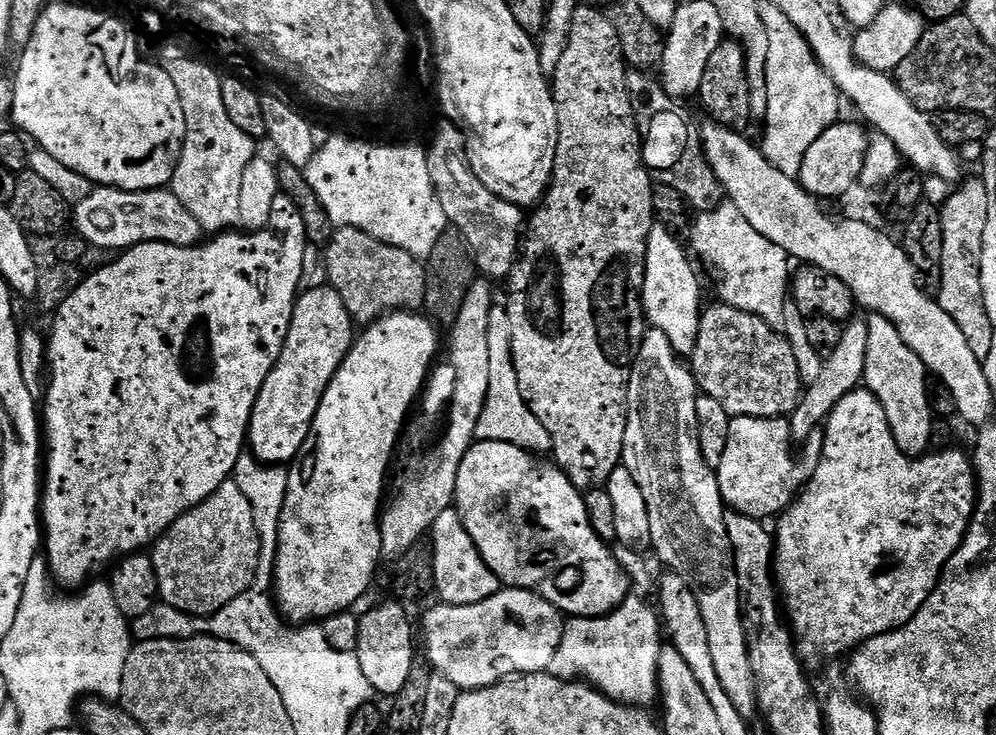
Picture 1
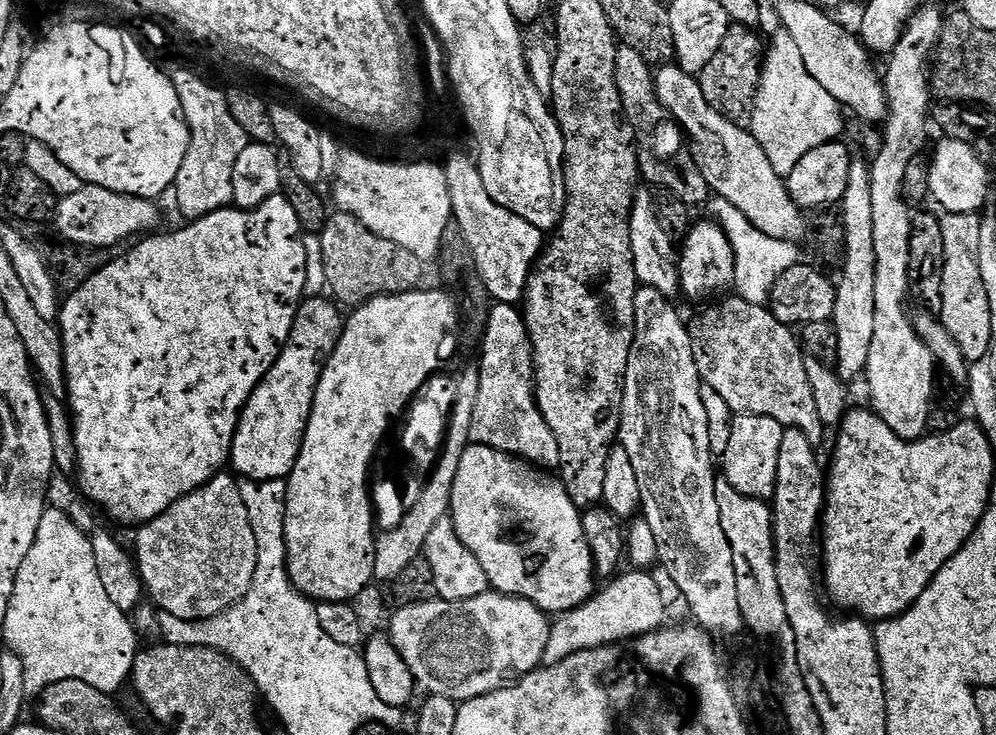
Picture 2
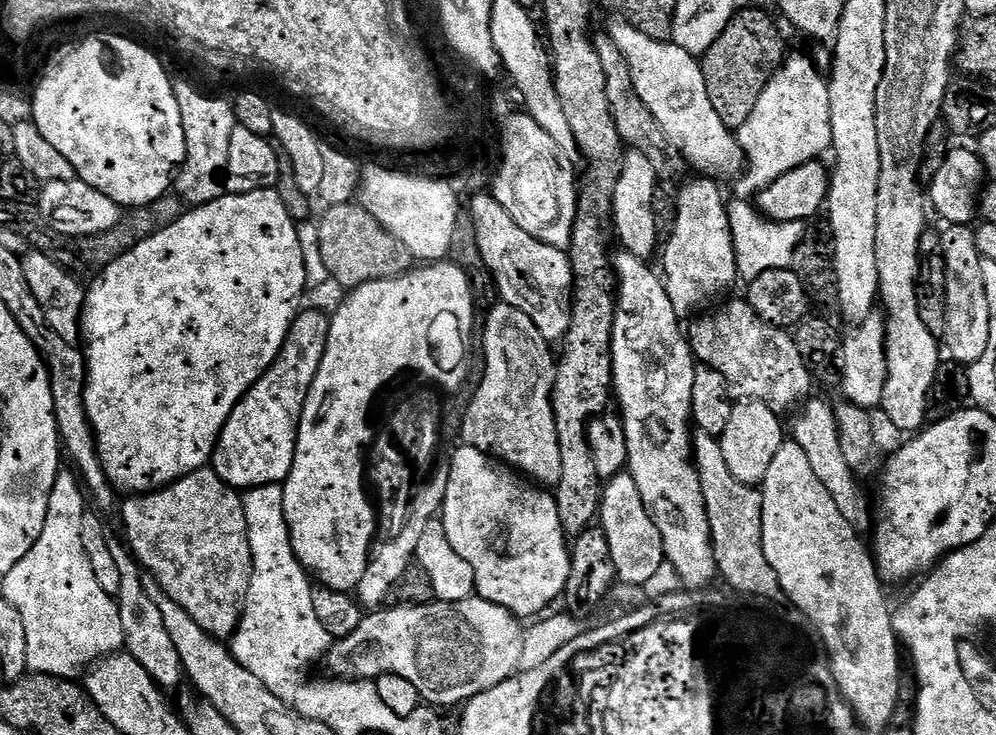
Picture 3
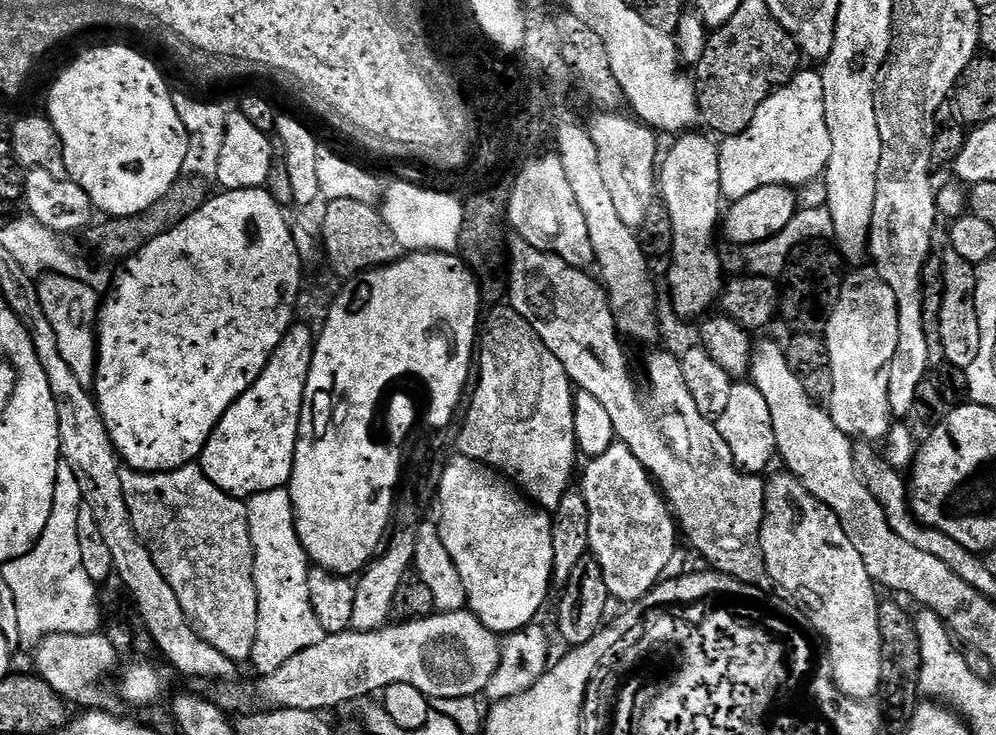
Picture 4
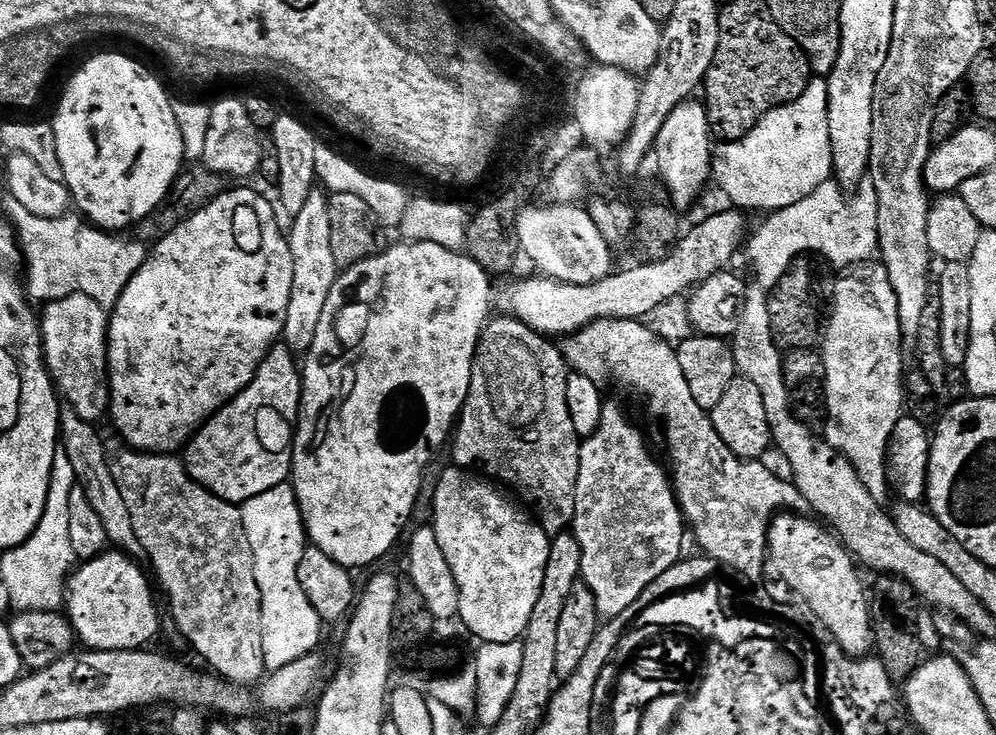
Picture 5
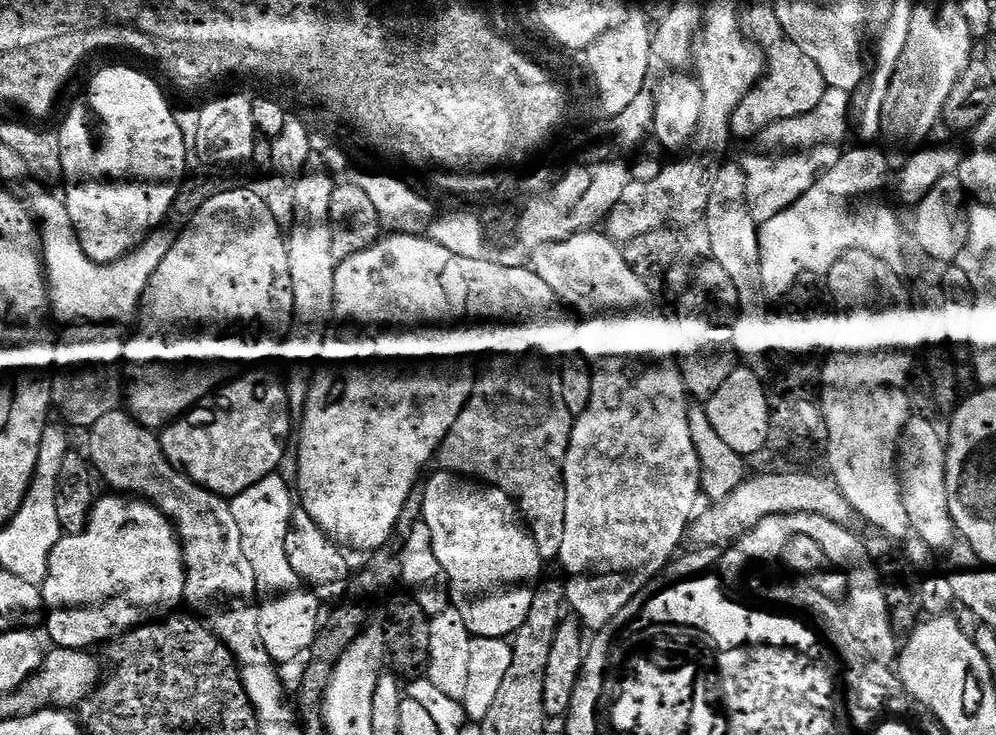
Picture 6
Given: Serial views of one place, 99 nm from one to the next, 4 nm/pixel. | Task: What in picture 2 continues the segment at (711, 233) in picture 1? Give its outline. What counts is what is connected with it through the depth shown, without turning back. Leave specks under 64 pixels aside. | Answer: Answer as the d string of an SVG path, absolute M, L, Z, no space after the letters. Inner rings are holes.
M713 195L706 208L707 211L712 211L711 219L728 235L730 246L736 255L734 288L738 296L746 302L767 305L774 282L778 282L778 278L782 278L782 274L786 274L786 270L790 270L790 266L797 263L798 256L795 256L797 245L790 240L770 238L770 234L758 230L754 222L750 222L750 218L746 218L746 214L738 210L738 206L726 202L726 198Z

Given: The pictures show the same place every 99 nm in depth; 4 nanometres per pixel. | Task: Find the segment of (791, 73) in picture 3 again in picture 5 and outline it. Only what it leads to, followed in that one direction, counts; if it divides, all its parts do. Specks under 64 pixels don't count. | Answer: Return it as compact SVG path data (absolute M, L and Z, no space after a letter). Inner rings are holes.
M824 78L808 81L806 90L794 102L770 110L741 140L730 140L715 145L716 153L710 160L714 184L733 200L740 210L753 208L756 212L771 214L780 209L801 202L807 195L818 190L818 186L833 179L832 143L830 142L830 122L828 121L828 82Z

